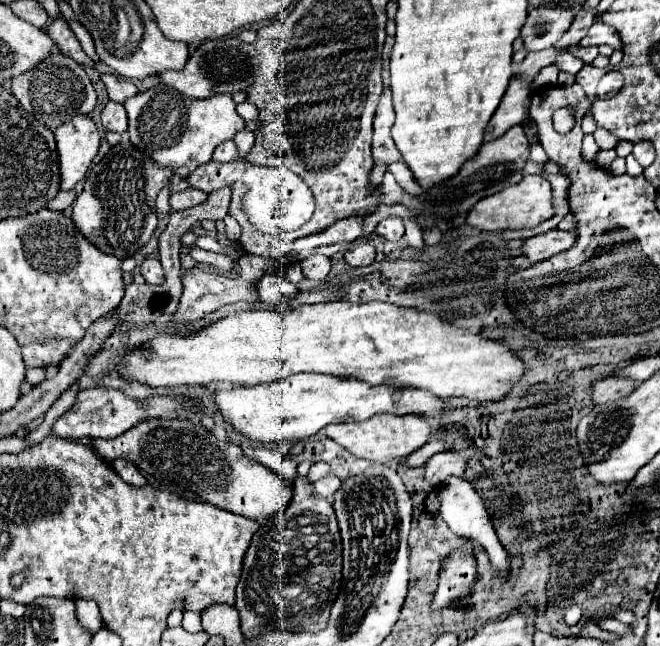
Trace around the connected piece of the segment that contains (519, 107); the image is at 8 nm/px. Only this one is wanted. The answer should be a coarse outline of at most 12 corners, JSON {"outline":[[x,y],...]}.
{"outline":[[510,81],[494,111],[484,141],[528,119],[532,85]]}

